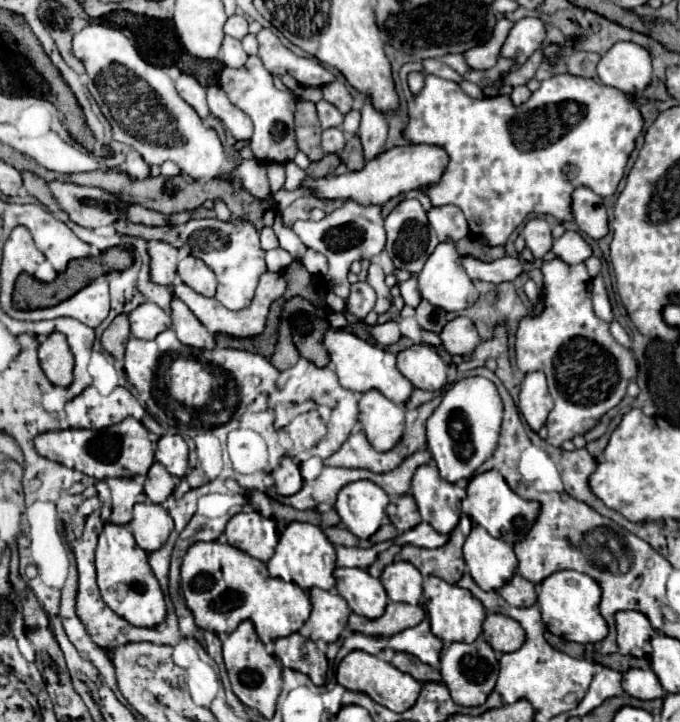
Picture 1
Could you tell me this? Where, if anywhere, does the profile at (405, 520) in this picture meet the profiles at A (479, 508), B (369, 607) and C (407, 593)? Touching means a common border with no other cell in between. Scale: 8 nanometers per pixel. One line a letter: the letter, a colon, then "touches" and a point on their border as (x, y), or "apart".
A: apart
B: apart
C: apart

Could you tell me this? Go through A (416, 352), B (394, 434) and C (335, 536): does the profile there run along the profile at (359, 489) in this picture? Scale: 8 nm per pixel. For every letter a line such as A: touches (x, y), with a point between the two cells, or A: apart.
A: apart
B: apart
C: touches (349, 531)

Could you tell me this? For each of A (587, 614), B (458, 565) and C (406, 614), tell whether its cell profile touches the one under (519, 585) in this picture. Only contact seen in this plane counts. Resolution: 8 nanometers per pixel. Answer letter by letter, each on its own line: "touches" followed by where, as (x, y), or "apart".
A: touches (536, 595)
B: apart
C: apart

